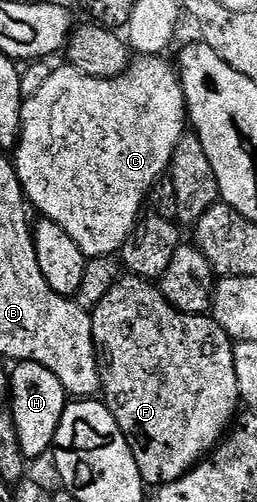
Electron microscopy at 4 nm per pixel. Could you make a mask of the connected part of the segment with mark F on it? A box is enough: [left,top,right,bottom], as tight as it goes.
[91,275,241,486]

